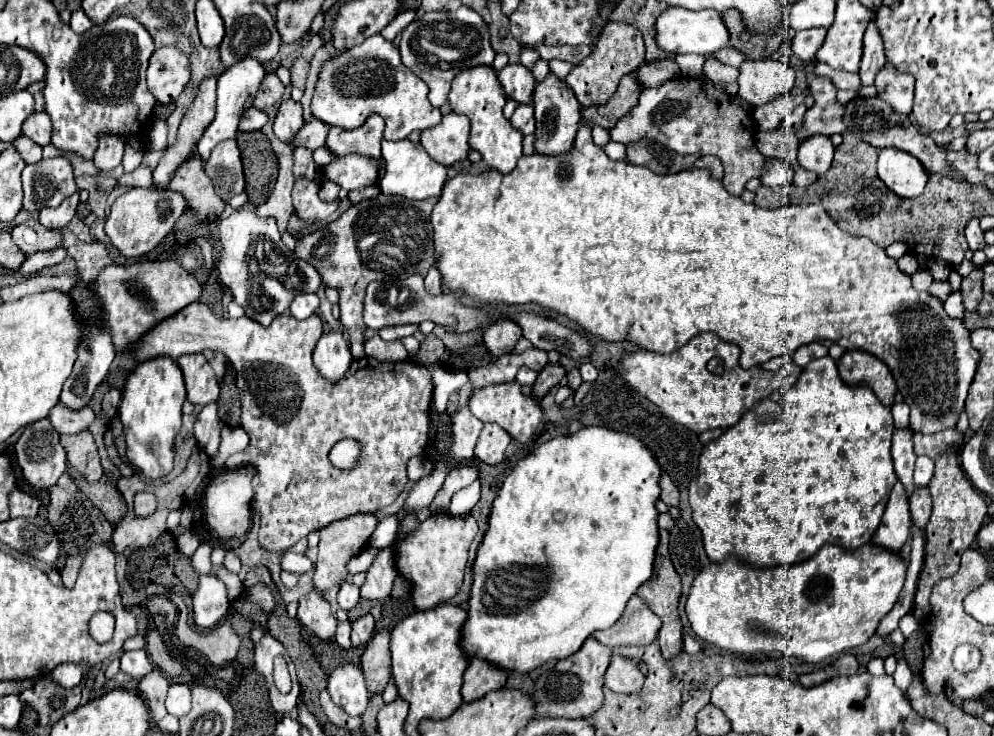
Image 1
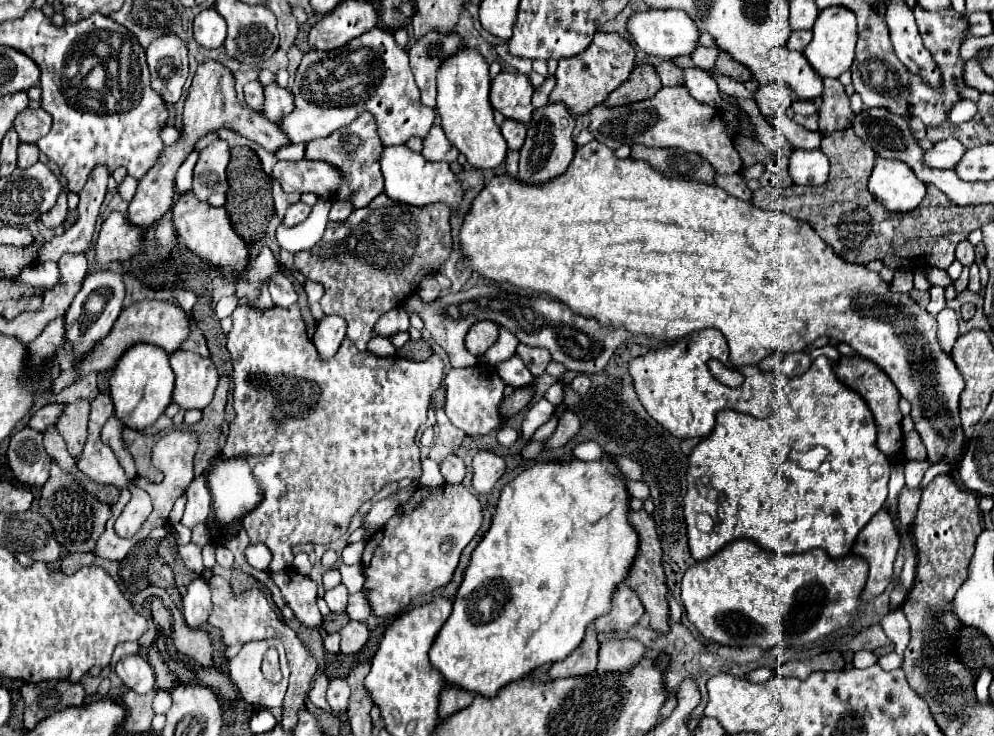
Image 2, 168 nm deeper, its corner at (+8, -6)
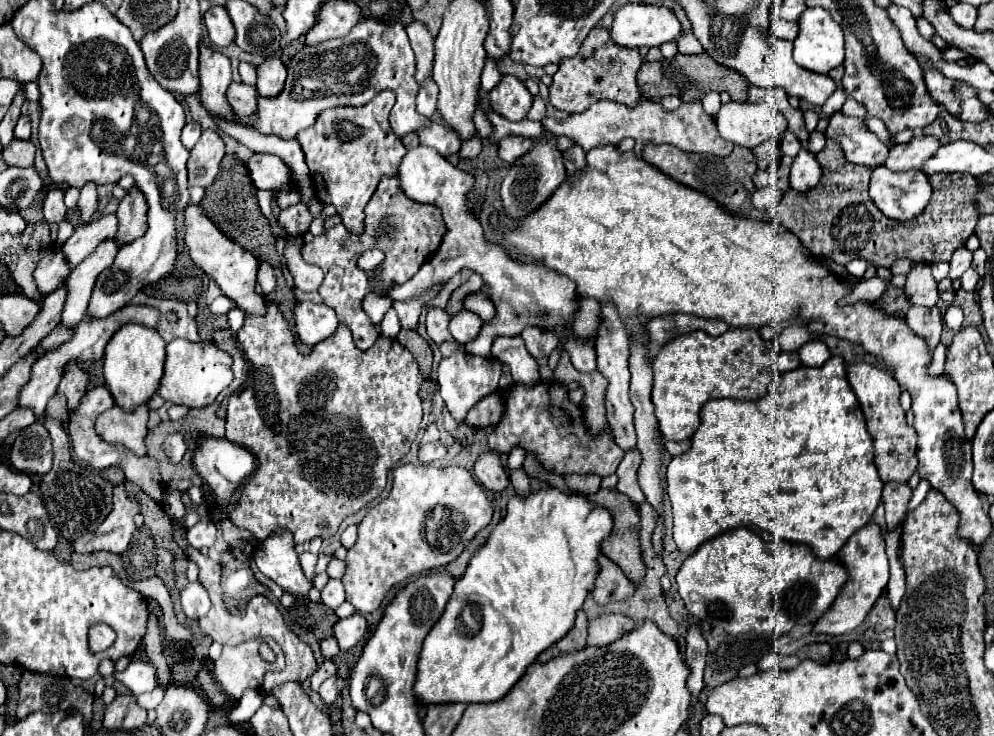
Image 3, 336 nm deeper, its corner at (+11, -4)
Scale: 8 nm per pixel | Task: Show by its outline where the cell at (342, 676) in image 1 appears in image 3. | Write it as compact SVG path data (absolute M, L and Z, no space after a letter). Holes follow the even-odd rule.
M328 678L322 686L320 686L320 690L318 690L318 694L322 696L322 700L326 702L326 704L332 704L334 700L336 700L336 696L340 694L340 686L338 686L338 678Z

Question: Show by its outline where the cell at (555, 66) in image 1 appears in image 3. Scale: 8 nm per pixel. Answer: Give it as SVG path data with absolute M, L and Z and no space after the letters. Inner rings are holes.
M534 96L534 104L528 112L528 118L530 120L542 120L544 116L546 116L546 102L540 96Z

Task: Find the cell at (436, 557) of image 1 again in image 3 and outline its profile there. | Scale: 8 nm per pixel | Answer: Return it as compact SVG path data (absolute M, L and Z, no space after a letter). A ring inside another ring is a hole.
M404 464L396 468L392 492L358 524L358 540L346 554L346 572L342 576L346 600L364 614L378 610L394 584L456 560L470 540L490 524L492 514L494 510L484 490L462 466L434 468ZM436 506L450 506L450 548L448 542L444 544L446 548L440 548L442 536L436 534L438 528L432 530L432 536L426 536L426 518Z

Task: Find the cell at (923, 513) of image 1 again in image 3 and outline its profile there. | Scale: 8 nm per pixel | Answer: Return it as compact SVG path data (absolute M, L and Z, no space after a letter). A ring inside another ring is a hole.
M888 482L882 488L882 504L886 510L886 526L892 530L900 516L906 512L906 506L910 502L912 490L908 484L898 484L898 482Z

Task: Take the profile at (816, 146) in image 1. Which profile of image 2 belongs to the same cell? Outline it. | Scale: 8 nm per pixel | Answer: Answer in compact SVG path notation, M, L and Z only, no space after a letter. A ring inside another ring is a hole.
M821 148L815 150L797 150L791 156L789 172L795 184L825 184L829 178L829 160L823 156Z

